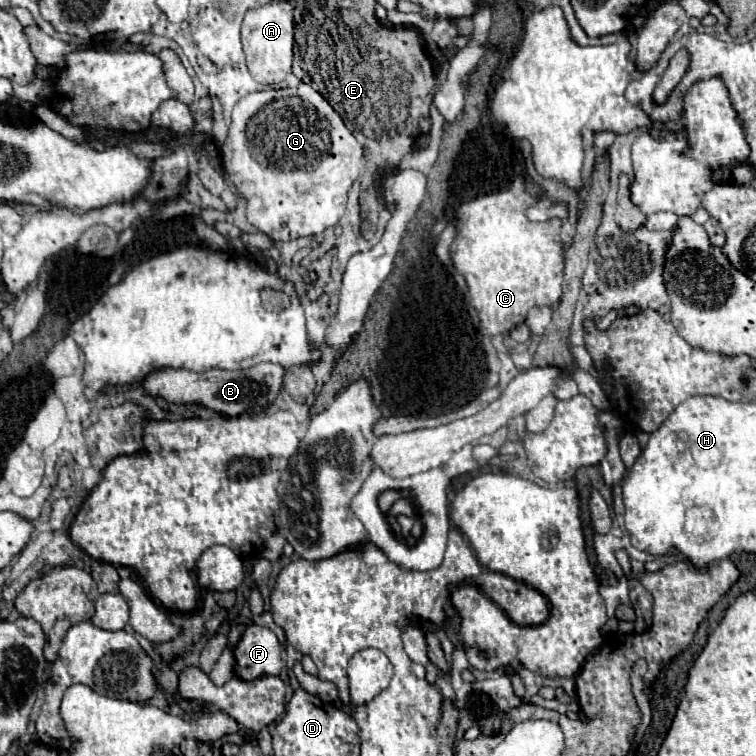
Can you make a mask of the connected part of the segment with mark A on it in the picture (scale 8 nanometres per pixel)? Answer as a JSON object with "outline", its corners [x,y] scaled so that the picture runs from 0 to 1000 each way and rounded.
{"outline":[[[362,1],[349,9],[333,12],[325,17],[320,30],[320,62],[325,73],[325,86],[333,102],[354,115],[362,115],[376,107],[386,94],[386,62],[389,62],[389,28],[386,7],[381,1]]]}

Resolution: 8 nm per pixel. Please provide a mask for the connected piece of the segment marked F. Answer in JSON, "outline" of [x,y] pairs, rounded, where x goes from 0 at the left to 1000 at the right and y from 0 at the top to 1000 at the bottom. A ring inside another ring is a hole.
{"outline":[[[328,827],[310,856],[310,893],[323,901],[336,901],[349,893],[370,893],[373,853],[354,829]]]}

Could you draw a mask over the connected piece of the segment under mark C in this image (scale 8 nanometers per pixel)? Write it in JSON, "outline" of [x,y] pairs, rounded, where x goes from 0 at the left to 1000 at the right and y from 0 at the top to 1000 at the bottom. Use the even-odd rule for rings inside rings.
{"outline":[[[685,231],[669,250],[614,269],[606,279],[603,313],[595,340],[616,369],[622,401],[632,411],[640,443],[664,443],[693,427],[696,414],[712,403],[735,403],[743,390],[746,337],[738,287],[704,295],[693,279],[712,263],[696,255],[693,234]]]}

